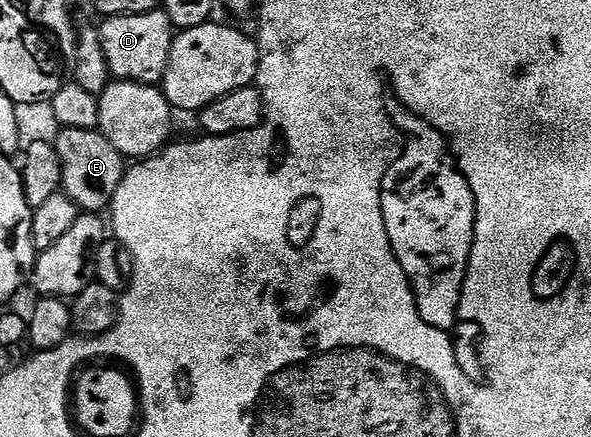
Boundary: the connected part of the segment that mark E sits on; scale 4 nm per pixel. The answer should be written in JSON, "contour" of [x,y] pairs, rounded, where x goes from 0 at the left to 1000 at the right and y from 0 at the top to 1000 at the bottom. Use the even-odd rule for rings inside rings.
{"contour":[[[103,293],[93,336],[103,373],[103,428],[144,490],[171,490],[190,469],[195,435],[215,391],[213,359],[206,357],[188,325],[164,297]]]}

